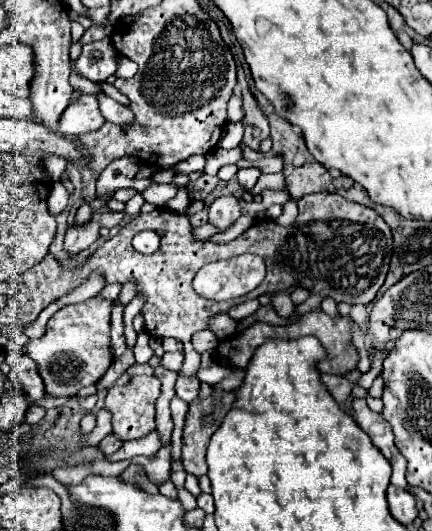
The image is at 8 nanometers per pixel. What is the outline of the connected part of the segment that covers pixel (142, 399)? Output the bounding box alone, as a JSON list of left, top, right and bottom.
[104,376,160,440]

